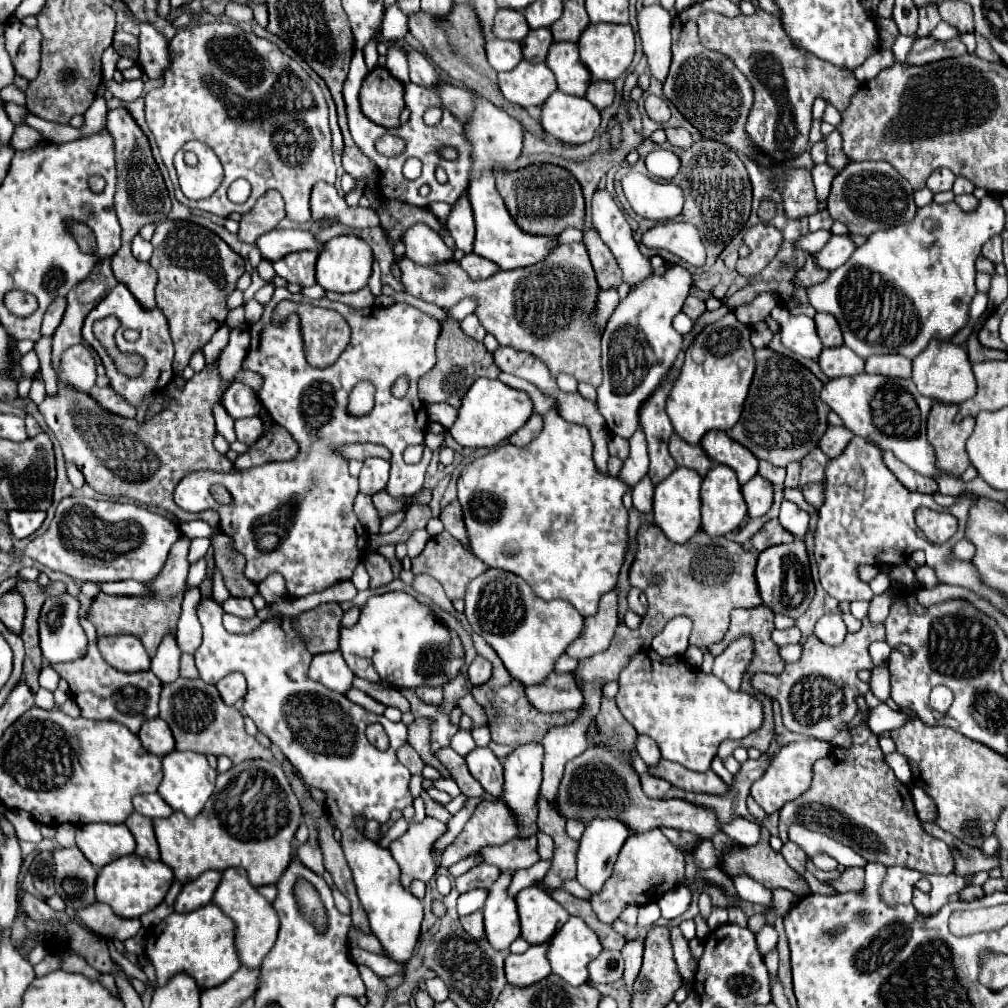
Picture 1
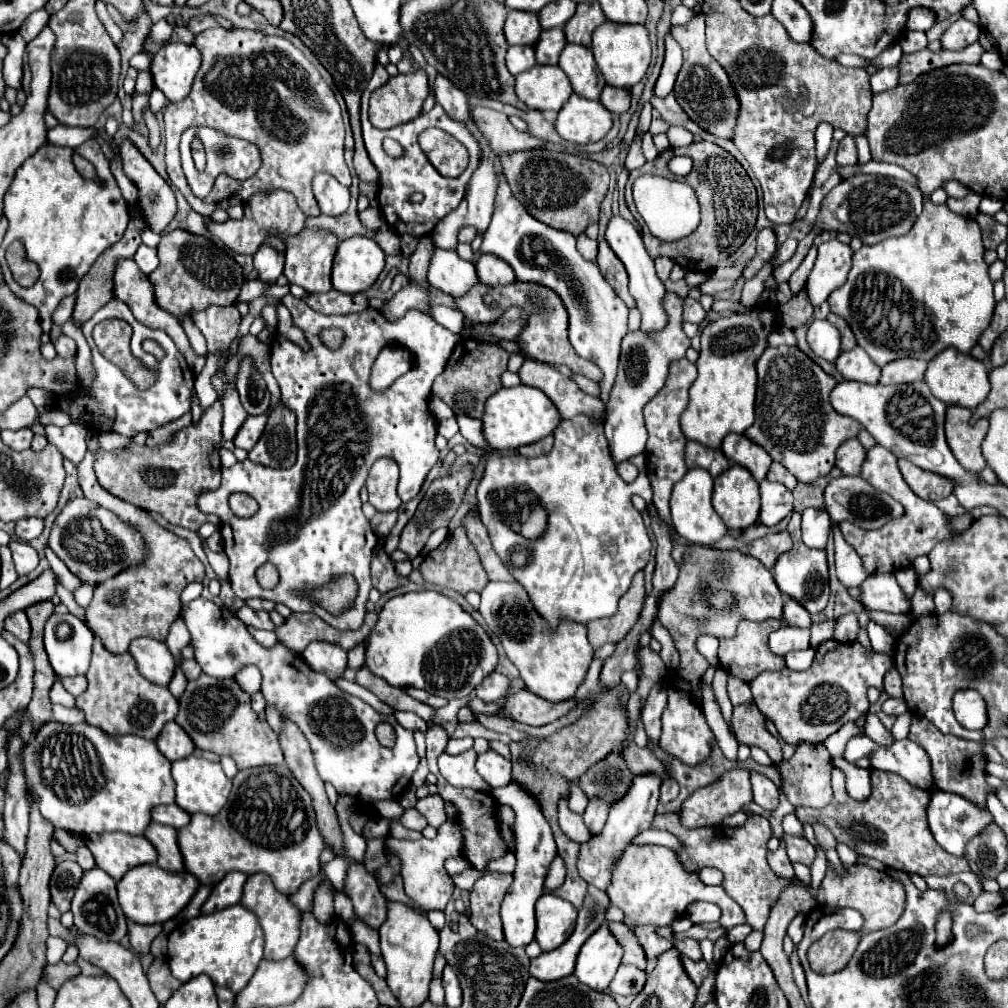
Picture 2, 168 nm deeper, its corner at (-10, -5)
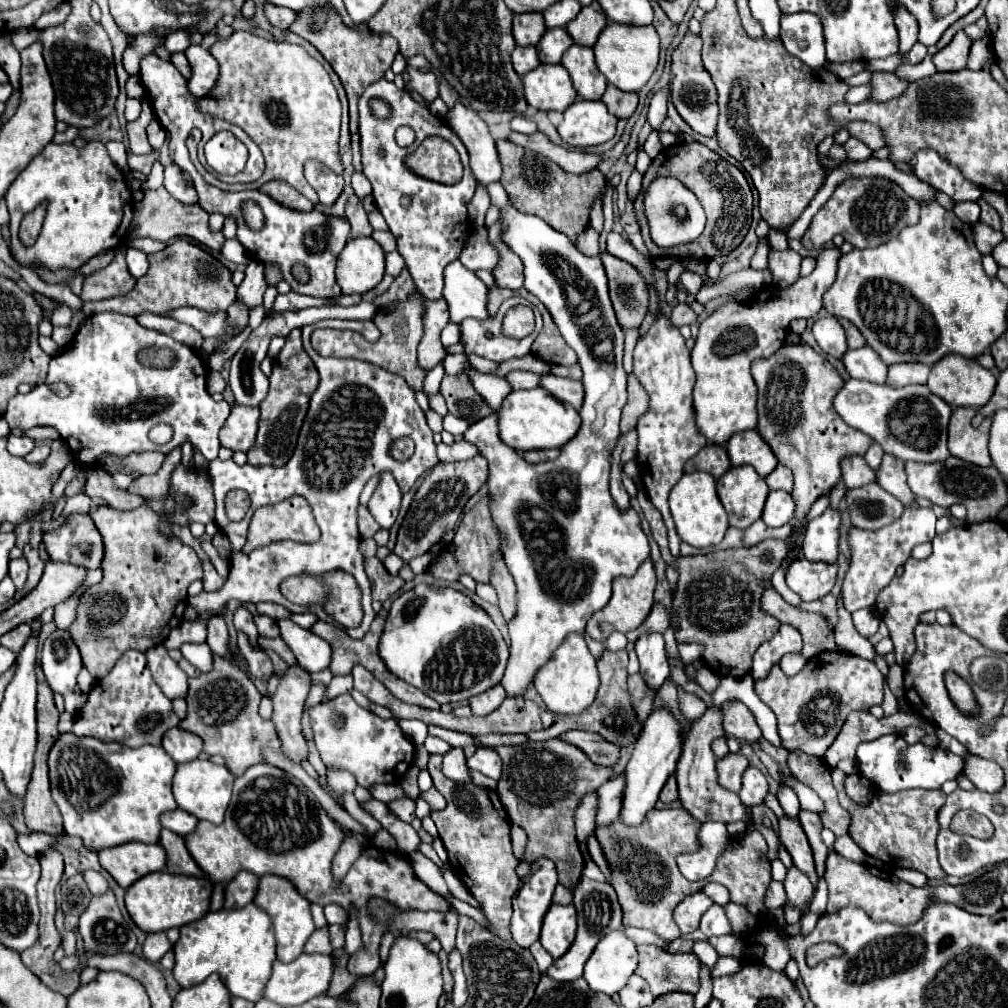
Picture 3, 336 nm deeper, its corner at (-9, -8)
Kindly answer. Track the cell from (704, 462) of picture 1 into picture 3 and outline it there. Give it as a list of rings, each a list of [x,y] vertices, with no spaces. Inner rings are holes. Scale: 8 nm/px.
[[[708,444],[690,462],[686,462],[684,470],[686,472],[702,470],[702,472],[712,474],[714,478],[720,478],[726,470],[730,470],[730,458],[728,458],[728,452],[722,446]]]

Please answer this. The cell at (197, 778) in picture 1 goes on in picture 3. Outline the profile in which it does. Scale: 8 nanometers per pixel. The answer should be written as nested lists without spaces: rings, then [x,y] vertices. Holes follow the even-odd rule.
[[[192,760],[186,764],[178,764],[178,770],[174,774],[172,792],[178,802],[178,808],[194,814],[198,820],[208,820],[212,824],[220,824],[224,820],[224,812],[230,802],[232,782],[234,782],[234,776],[230,774],[230,770],[226,766],[212,764],[210,760],[206,760],[206,762]]]

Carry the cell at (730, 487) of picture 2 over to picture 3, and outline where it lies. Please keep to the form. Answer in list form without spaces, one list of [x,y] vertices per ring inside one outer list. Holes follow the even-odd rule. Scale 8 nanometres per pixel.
[[[752,466],[730,468],[718,478],[718,496],[728,512],[730,526],[746,528],[762,516],[770,488]]]

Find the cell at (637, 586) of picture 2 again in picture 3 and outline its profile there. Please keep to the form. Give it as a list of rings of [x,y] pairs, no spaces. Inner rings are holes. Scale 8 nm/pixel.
[[[648,558],[648,562],[642,562],[642,566],[638,566],[634,576],[614,580],[614,592],[612,592],[610,602],[602,610],[598,610],[598,614],[594,614],[594,618],[590,618],[590,622],[586,626],[586,634],[590,634],[594,640],[604,642],[606,636],[614,630],[630,632],[630,630],[638,628],[648,618],[648,614],[654,606],[654,588],[656,588],[656,570],[654,570],[652,560]]]

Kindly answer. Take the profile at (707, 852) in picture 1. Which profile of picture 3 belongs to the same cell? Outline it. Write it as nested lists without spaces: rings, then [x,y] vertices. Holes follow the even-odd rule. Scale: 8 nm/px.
[[[710,882],[710,884],[706,884],[704,886],[704,890],[702,890],[708,898],[712,898],[712,902],[714,904],[718,904],[718,906],[726,906],[728,902],[730,902],[730,896],[728,896],[728,890],[722,886],[722,884],[716,884],[716,882]]]

